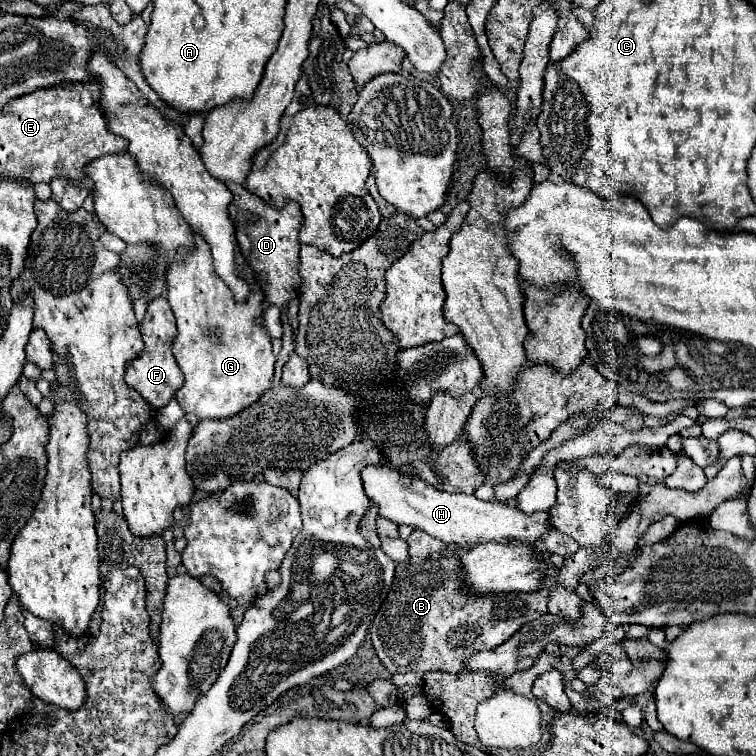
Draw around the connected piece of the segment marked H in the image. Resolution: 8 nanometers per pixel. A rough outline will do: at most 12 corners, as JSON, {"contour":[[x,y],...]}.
{"contour":[[389,466],[363,470],[379,516],[457,550],[539,542],[549,512],[435,490]]}

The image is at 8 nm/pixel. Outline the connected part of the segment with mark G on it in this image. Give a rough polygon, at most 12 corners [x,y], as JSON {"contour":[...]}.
{"contour":[[199,236],[167,270],[177,402],[225,420],[271,386],[263,290],[237,302]]}

